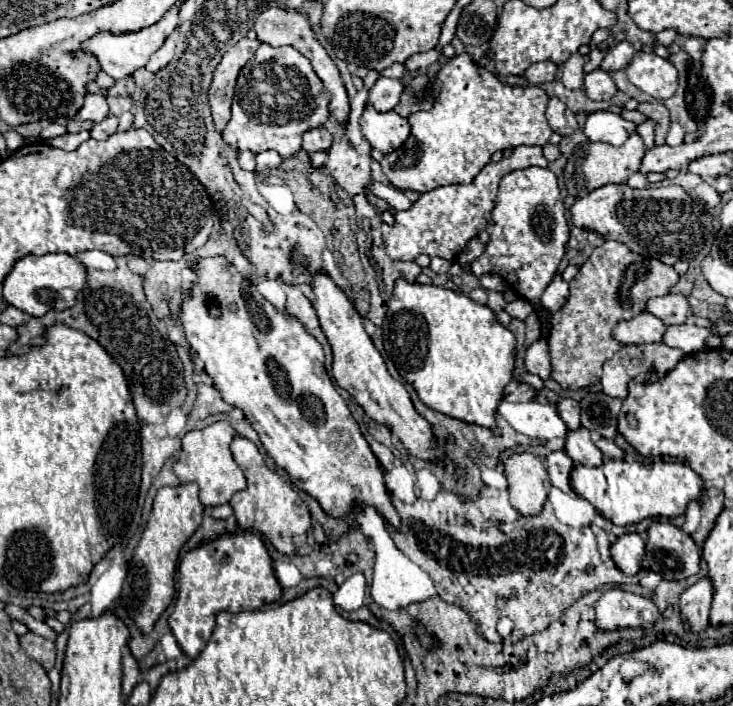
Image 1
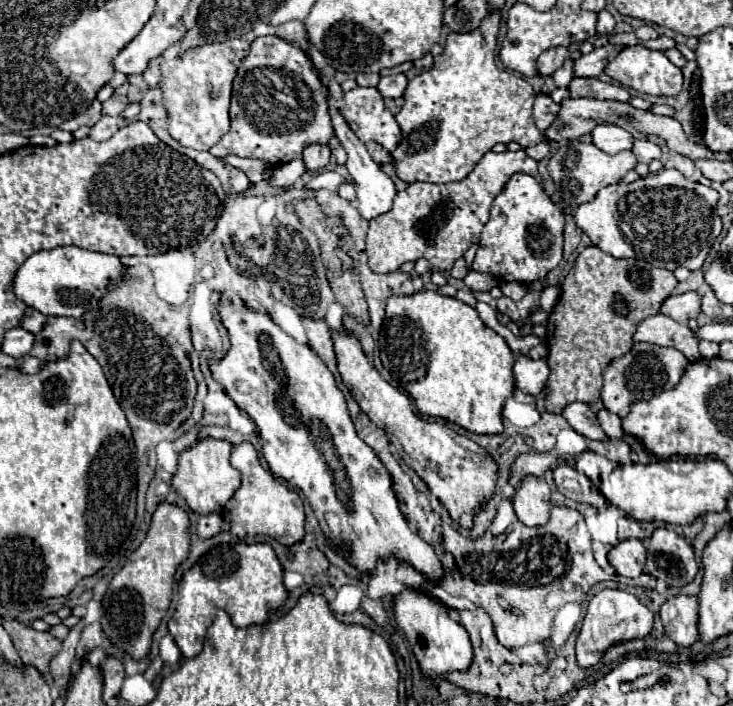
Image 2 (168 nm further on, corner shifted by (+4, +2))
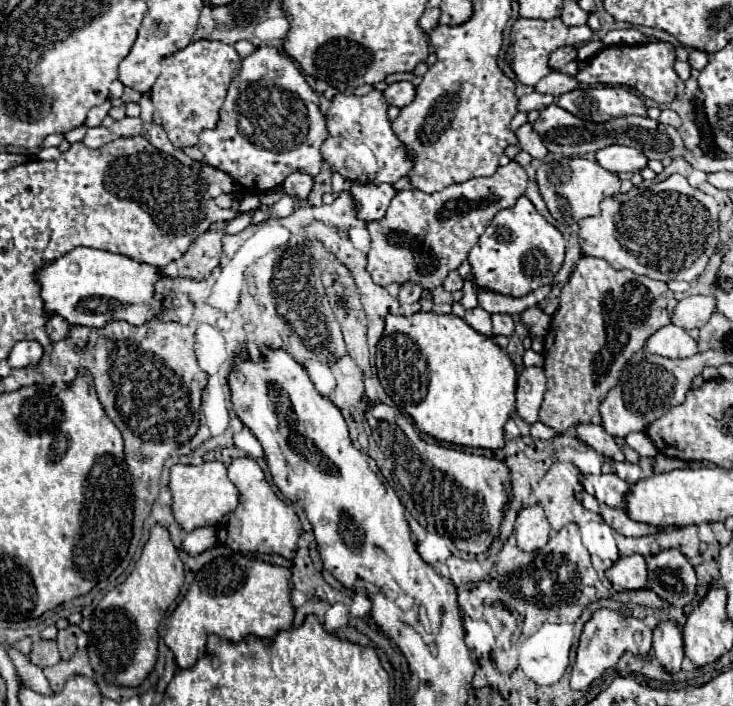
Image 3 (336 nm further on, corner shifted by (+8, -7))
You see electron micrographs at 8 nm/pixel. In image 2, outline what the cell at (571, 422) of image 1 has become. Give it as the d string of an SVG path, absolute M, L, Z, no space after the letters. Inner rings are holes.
M572 402L564 408L562 416L568 420L568 424L580 432L582 436L590 438L590 440L608 440L608 436L604 434L598 418L596 418L596 412L588 406L588 404L582 404L582 402Z

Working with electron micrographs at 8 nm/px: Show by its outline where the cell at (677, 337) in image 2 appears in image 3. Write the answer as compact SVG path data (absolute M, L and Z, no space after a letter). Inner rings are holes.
M670 323L660 327L654 335L650 335L650 339L646 341L646 351L662 355L662 357L670 357L670 359L680 359L680 357L696 355L698 345L686 333L686 329Z

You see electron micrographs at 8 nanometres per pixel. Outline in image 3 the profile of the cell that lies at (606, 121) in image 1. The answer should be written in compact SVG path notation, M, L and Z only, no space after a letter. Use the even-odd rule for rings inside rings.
M608 145L596 151L596 161L608 171L630 173L630 171L644 169L648 159L638 149L632 149L626 145Z

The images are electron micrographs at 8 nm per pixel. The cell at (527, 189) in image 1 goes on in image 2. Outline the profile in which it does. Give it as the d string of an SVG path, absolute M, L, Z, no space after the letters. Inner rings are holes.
M514 174L490 208L490 220L482 230L472 268L492 274L500 282L532 284L542 280L562 260L564 214L528 174Z

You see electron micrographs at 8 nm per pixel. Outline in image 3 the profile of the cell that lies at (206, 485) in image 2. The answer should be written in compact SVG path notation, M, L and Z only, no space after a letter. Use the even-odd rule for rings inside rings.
M204 461L202 465L174 465L170 469L172 513L184 531L216 525L226 513L238 505L238 489L226 477L226 465L220 461Z

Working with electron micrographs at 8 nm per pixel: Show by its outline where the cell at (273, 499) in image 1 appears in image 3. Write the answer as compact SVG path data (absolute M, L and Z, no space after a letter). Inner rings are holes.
M238 457L228 465L228 479L240 491L240 503L226 515L226 527L216 527L218 541L242 553L276 553L294 559L300 539L300 519L288 501L282 501L266 483L262 469L252 457Z

